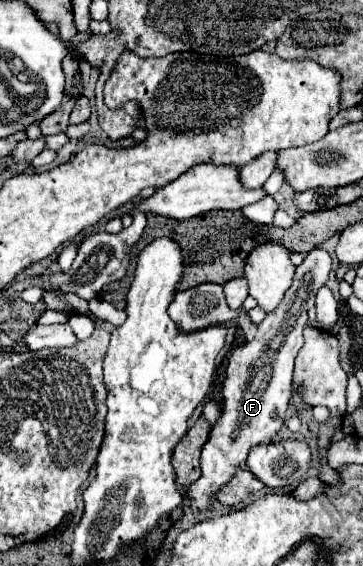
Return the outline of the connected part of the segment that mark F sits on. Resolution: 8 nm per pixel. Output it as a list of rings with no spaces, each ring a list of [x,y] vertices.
[[[316,247],[308,253],[302,265],[296,267],[296,275],[290,291],[282,299],[282,305],[274,309],[260,325],[256,337],[232,351],[226,367],[226,381],[222,385],[224,407],[218,425],[210,433],[210,441],[202,447],[202,477],[188,487],[190,507],[196,515],[210,509],[214,493],[228,483],[238,465],[246,463],[248,451],[258,443],[272,443],[278,429],[288,417],[288,403],[292,397],[292,371],[298,349],[302,347],[302,329],[308,321],[308,307],[314,305],[316,291],[326,285],[328,273],[332,269],[330,255]]]

